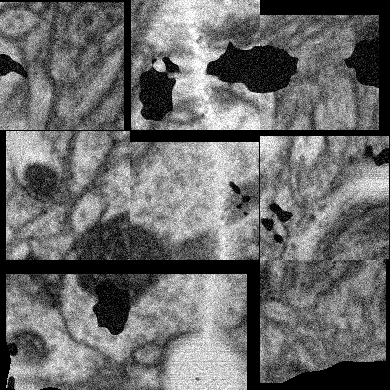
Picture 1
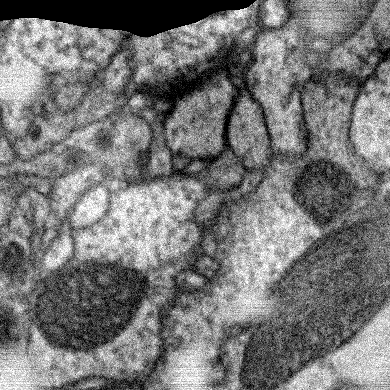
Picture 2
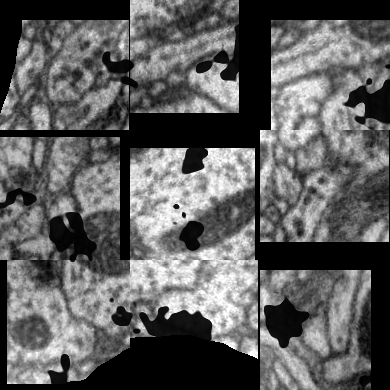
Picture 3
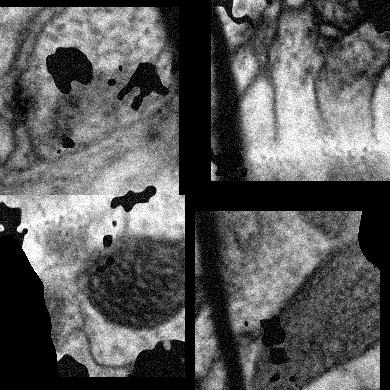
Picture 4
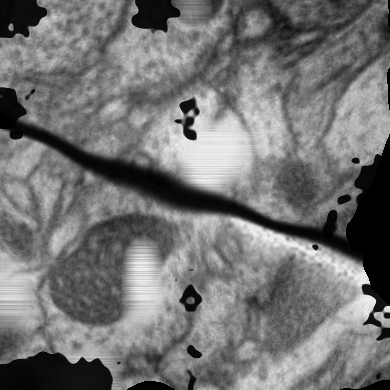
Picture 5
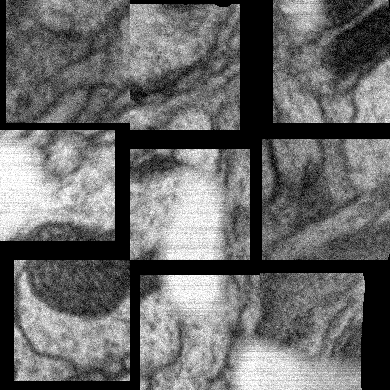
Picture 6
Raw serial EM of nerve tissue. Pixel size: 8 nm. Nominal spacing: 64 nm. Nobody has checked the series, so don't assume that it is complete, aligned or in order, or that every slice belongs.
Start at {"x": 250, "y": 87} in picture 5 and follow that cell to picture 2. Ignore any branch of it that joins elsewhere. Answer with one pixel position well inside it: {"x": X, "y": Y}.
{"x": 280, "y": 69}

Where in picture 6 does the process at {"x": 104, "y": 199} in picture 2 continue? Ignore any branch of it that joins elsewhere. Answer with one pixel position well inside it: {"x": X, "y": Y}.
{"x": 65, "y": 149}

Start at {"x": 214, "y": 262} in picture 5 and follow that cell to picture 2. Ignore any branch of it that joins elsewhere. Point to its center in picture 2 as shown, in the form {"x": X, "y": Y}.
{"x": 188, "y": 280}

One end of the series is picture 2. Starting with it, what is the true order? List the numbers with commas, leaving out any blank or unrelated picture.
2, 4, 5, 6, 1, 3

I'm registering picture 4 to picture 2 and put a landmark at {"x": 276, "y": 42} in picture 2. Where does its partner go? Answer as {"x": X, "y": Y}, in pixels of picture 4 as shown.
{"x": 295, "y": 21}

